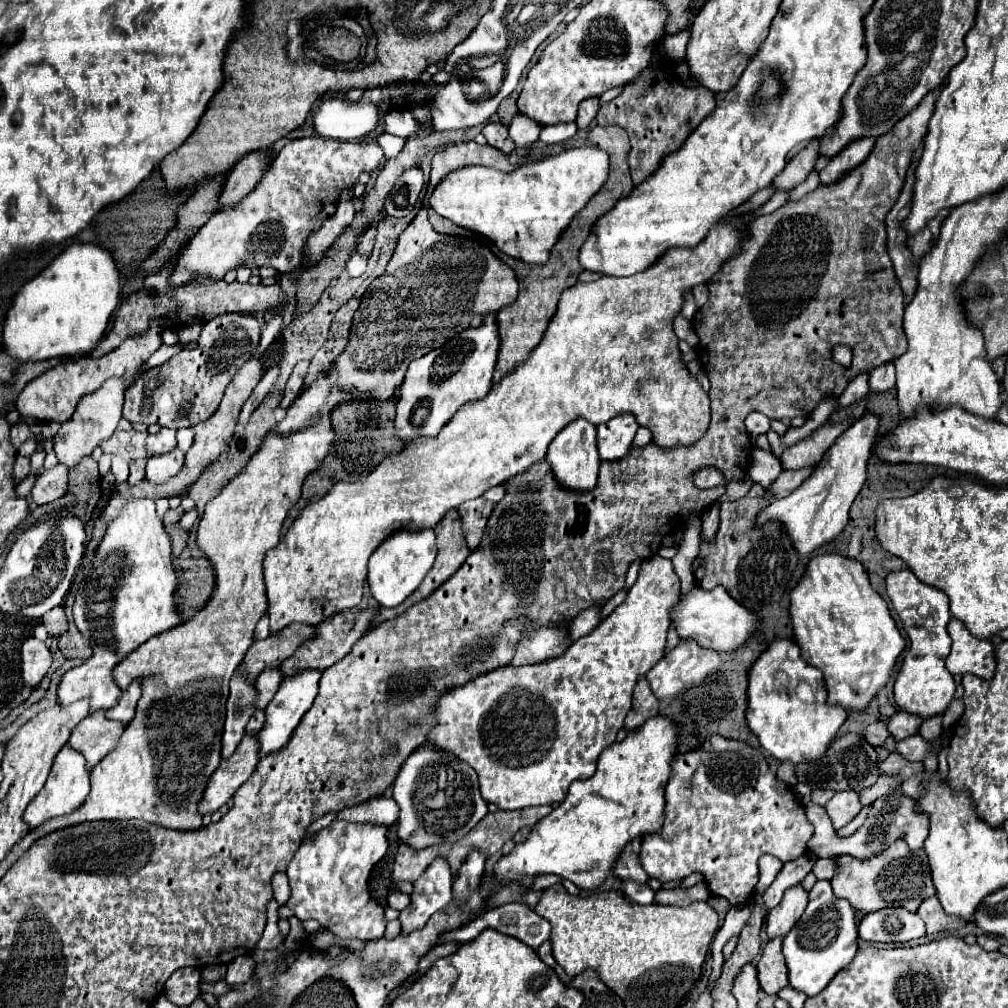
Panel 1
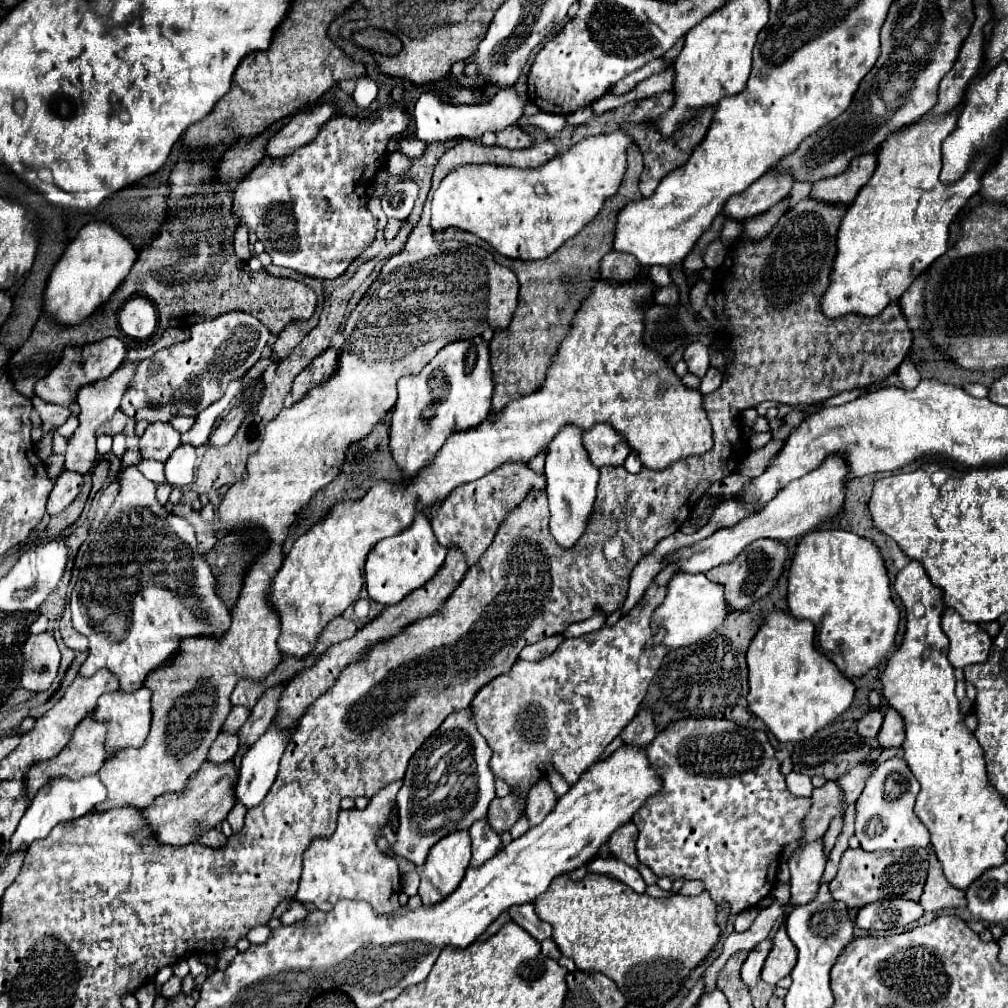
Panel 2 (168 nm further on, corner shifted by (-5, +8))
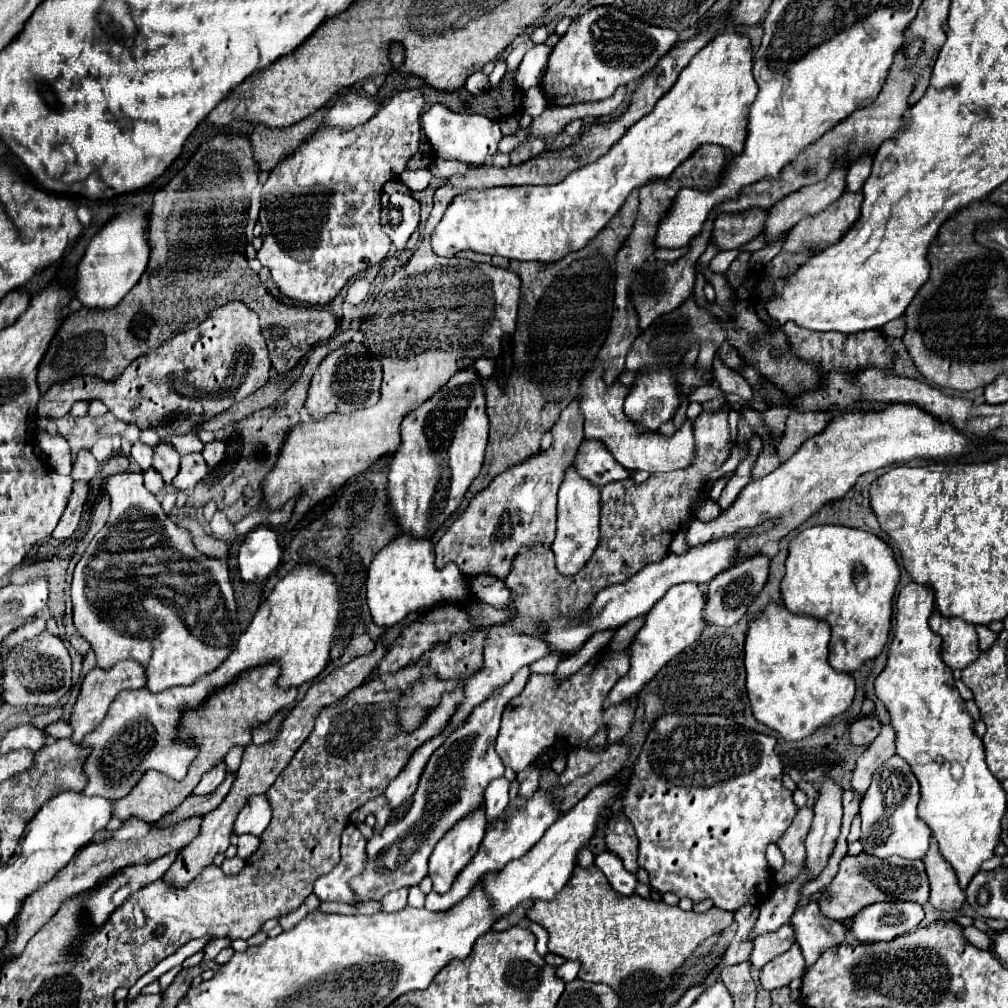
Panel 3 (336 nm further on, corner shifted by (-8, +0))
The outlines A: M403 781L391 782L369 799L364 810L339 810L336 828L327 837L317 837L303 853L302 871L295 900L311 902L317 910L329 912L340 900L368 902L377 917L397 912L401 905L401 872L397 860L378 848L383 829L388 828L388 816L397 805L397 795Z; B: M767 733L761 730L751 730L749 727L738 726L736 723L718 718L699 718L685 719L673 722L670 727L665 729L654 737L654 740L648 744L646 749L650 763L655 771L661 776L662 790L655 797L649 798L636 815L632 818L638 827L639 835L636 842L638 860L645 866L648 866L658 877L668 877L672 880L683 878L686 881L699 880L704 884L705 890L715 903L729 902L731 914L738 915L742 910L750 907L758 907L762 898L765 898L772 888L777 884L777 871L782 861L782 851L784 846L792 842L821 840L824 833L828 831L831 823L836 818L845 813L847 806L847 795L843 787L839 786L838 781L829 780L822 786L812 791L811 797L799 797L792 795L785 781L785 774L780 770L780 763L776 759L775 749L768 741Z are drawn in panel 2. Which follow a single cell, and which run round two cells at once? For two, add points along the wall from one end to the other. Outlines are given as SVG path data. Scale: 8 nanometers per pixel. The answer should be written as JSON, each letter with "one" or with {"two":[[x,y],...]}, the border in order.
{"A":"one","B":{"two":[[811,797],[811,806],[804,820],[803,840]]}}

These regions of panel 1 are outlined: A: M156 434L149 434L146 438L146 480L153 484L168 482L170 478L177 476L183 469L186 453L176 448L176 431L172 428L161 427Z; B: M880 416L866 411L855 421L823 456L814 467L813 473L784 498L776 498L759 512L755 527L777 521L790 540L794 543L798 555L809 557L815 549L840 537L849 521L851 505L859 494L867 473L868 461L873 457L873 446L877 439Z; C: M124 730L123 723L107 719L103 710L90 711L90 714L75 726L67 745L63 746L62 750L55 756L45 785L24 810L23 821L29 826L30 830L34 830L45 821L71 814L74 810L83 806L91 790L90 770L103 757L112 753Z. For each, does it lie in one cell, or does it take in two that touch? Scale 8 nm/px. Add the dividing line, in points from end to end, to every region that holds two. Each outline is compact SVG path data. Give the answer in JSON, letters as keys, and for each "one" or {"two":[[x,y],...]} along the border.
{"A":{"two":[[175,448],[161,453],[147,458]]},"B":"one","C":{"two":[[67,745],[76,749],[84,757],[85,766],[89,771]]}}

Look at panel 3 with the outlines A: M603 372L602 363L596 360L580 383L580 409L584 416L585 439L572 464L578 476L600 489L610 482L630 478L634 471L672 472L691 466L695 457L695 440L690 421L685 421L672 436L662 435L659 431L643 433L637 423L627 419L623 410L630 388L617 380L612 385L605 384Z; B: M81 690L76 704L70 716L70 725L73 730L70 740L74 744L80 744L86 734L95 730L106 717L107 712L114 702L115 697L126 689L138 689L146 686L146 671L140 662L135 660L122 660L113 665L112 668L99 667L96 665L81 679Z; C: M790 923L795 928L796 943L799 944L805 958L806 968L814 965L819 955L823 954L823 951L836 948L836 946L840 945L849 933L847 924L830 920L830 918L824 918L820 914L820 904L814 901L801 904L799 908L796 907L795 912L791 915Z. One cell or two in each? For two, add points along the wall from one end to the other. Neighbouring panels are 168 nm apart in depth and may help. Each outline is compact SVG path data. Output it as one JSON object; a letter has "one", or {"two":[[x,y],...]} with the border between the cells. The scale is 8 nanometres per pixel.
{"A":{"two":[[585,439],[594,438],[600,441],[614,459],[630,472]]},"B":"one","C":"one"}

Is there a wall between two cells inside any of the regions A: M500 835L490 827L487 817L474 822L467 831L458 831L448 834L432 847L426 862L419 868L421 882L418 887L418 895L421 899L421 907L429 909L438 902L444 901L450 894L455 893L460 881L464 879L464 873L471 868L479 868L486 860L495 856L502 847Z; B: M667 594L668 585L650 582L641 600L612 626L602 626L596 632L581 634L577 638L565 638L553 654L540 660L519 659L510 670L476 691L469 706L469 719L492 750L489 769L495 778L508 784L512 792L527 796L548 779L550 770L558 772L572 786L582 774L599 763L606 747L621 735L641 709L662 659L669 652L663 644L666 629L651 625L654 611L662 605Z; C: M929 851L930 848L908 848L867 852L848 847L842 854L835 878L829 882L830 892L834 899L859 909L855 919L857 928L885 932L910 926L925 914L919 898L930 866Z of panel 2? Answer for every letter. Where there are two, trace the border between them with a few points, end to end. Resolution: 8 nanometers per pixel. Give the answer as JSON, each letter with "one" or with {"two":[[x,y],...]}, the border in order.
{"A":{"two":[[467,830],[470,839],[469,866]]},"B":"one","C":{"two":[[918,901],[904,897],[891,897],[868,903],[859,909]]}}

